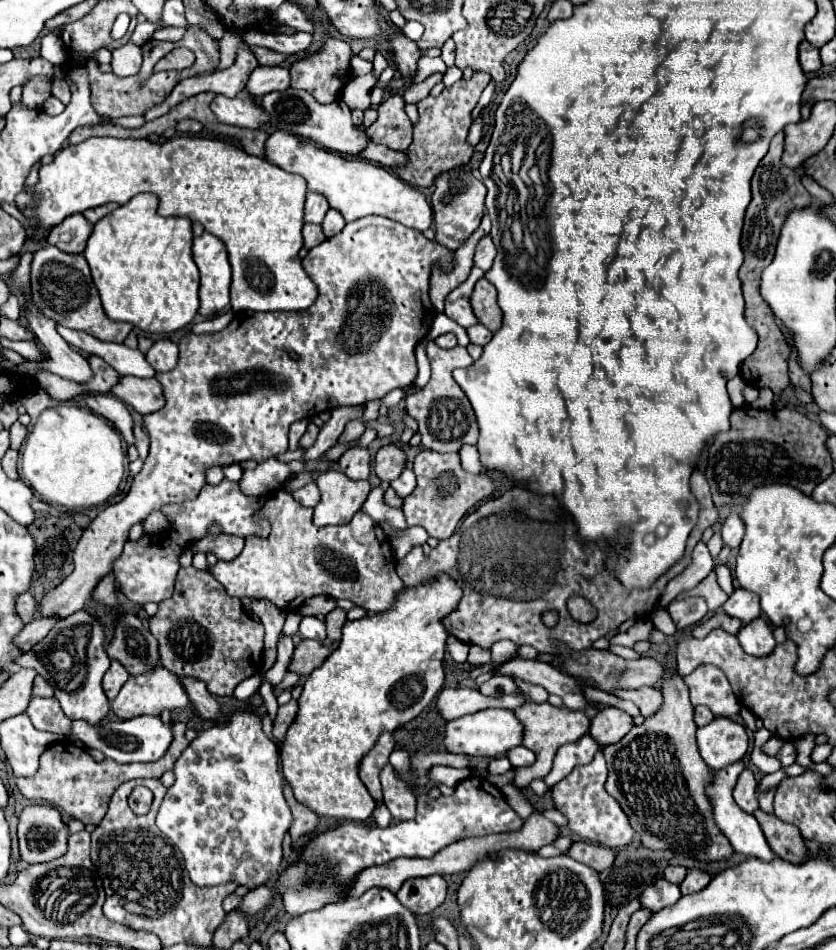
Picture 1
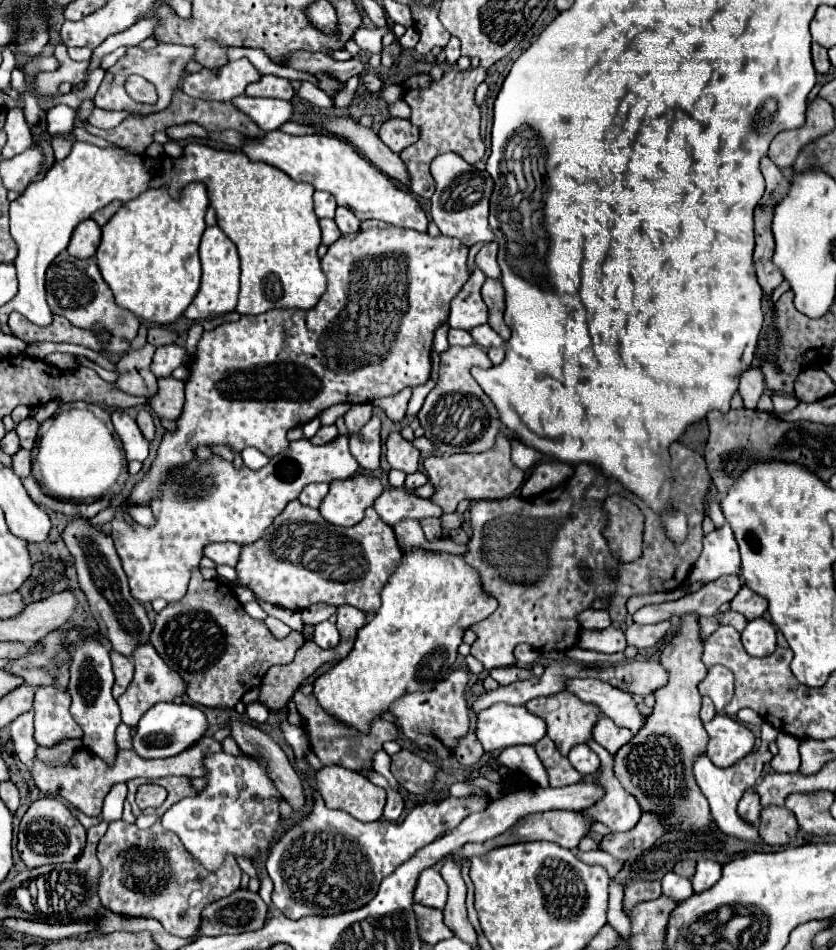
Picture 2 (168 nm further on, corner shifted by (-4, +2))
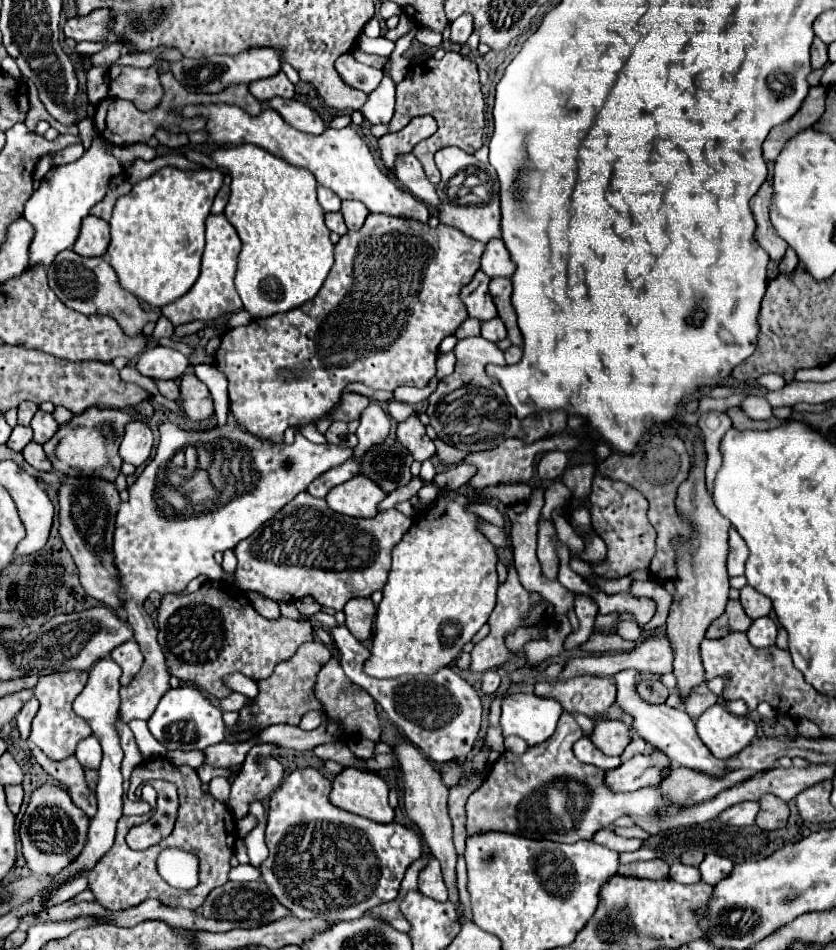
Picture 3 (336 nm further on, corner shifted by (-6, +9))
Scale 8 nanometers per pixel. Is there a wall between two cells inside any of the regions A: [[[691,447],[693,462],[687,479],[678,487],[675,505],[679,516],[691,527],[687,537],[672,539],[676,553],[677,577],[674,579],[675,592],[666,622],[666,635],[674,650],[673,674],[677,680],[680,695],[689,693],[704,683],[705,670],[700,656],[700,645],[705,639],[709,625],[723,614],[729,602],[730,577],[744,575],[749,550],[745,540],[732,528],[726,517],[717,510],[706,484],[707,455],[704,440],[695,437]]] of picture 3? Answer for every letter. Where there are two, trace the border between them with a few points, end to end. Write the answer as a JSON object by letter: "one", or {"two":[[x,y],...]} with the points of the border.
{"A":{"two":[[732,528],[728,532],[728,553],[726,556],[726,570],[729,578]]}}

